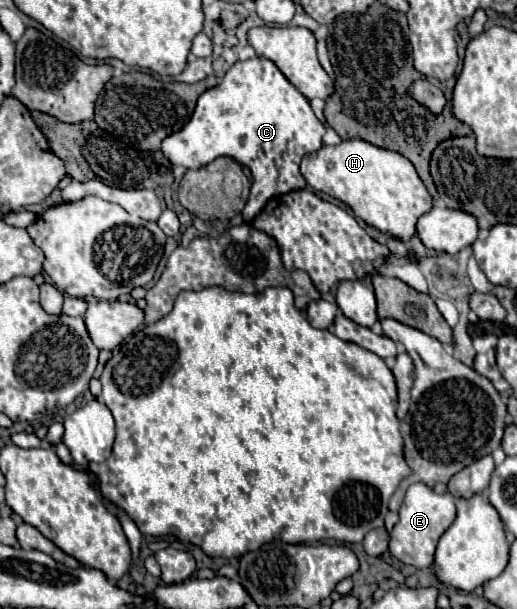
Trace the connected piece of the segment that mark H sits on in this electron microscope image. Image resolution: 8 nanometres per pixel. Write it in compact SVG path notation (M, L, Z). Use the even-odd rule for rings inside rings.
M349 139L335 147L321 147L305 155L301 161L301 175L315 191L343 201L367 225L401 241L409 241L415 235L417 219L433 207L433 199L411 161L395 151L359 139Z

